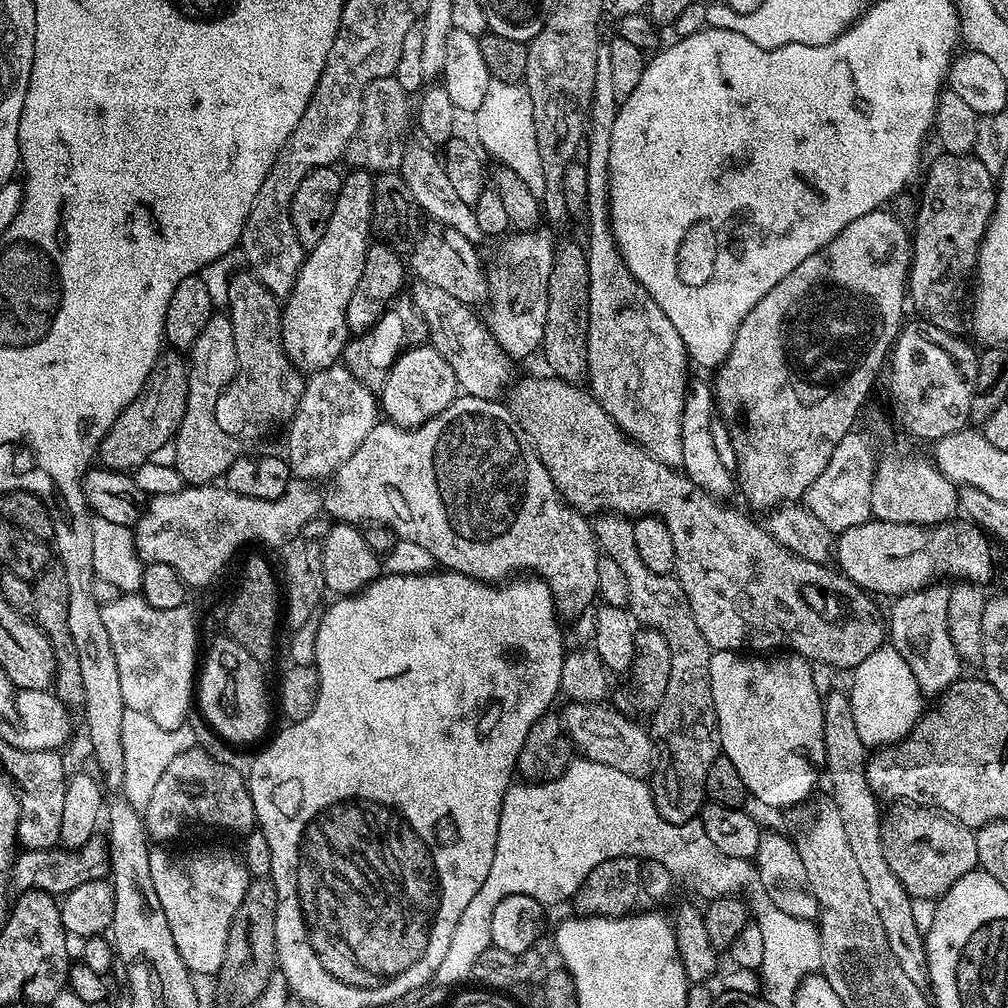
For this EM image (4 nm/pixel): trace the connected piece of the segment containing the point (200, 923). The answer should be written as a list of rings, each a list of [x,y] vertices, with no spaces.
[[[164,846],[150,850],[150,878],[178,952],[197,977],[217,975],[225,958],[230,924],[252,877],[243,861],[222,852],[172,852]]]

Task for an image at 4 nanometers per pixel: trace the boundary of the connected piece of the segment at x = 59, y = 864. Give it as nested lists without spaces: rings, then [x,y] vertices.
[[[97,832],[81,848],[67,850],[25,849],[12,865],[11,885],[17,891],[39,890],[55,896],[63,896],[85,882],[105,880],[111,875],[111,854],[105,835]]]

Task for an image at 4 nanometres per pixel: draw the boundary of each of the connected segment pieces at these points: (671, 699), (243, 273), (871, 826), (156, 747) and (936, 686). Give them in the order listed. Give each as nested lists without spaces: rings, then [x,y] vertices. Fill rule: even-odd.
[[[605,512],[597,515],[591,521],[591,526],[599,551],[603,555],[614,558],[615,564],[621,568],[624,577],[626,577],[626,583],[630,585],[627,610],[631,612],[632,619],[636,621],[637,625],[658,630],[670,646],[670,682],[666,682],[666,694],[656,711],[650,716],[650,720],[652,720],[650,735],[662,749],[662,767],[659,769],[659,772],[661,771],[660,781],[654,784],[652,797],[658,806],[658,814],[662,814],[662,818],[666,818],[666,822],[674,822],[675,824],[690,822],[699,817],[706,803],[704,794],[706,774],[710,771],[712,763],[722,754],[718,714],[714,710],[714,694],[710,694],[710,658],[714,650],[708,645],[706,638],[702,638],[702,630],[698,630],[698,622],[694,622],[690,602],[675,575],[659,576],[654,574],[654,570],[650,570],[650,566],[646,566],[646,562],[642,562],[642,557],[638,554],[638,546],[634,543],[633,521],[626,516],[617,516],[615,512]]]
[[[238,270],[230,278],[230,294],[226,305],[226,314],[232,319],[234,330],[234,350],[238,354],[234,378],[224,388],[218,398],[216,417],[218,426],[226,430],[226,434],[239,437],[240,432],[260,432],[267,424],[280,424],[291,421],[300,404],[300,396],[304,393],[305,377],[299,368],[295,368],[284,349],[282,342],[281,301],[250,270]]]
[[[834,688],[825,695],[824,701],[824,768],[826,769],[826,780],[832,783],[831,803],[835,804],[838,814],[842,814],[842,826],[846,826],[846,838],[850,838],[850,850],[854,850],[854,858],[861,868],[863,876],[868,883],[870,898],[874,901],[874,908],[882,918],[882,928],[886,930],[886,940],[890,942],[890,948],[898,964],[902,966],[910,977],[910,982],[914,986],[927,989],[928,983],[928,963],[926,962],[926,946],[924,945],[925,933],[914,922],[914,906],[912,905],[913,897],[898,882],[894,870],[890,870],[890,860],[886,851],[886,840],[880,837],[880,808],[878,797],[873,792],[872,787],[868,785],[868,774],[866,771],[866,747],[862,739],[858,736],[858,726],[854,722],[854,713],[851,709],[849,695],[842,689]]]
[[[124,709],[122,714],[122,762],[124,763],[123,791],[128,801],[133,804],[136,796],[152,797],[154,786],[162,778],[164,771],[172,757],[185,752],[187,748],[197,743],[196,736],[190,730],[191,727],[166,730],[154,722],[154,718],[146,718],[146,714],[138,714],[138,710]]]
[[[933,582],[917,592],[895,597],[891,604],[892,609],[886,612],[886,636],[891,647],[909,664],[923,695],[939,697],[962,676],[962,661],[958,650],[954,650],[954,638],[950,636],[948,625],[949,585]]]

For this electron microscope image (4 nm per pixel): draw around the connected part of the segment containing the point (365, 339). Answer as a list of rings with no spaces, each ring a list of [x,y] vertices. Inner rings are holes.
[[[400,298],[387,308],[382,318],[378,318],[378,322],[374,322],[369,332],[349,339],[344,348],[342,363],[350,370],[350,374],[354,374],[354,378],[358,378],[371,392],[379,393],[386,382],[386,374],[399,356],[408,348],[421,347],[427,338],[428,331],[422,314],[412,304],[411,299]]]

